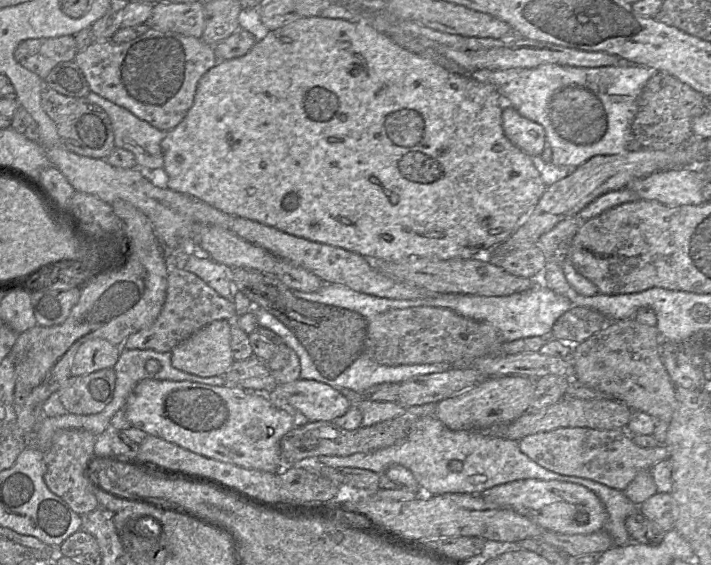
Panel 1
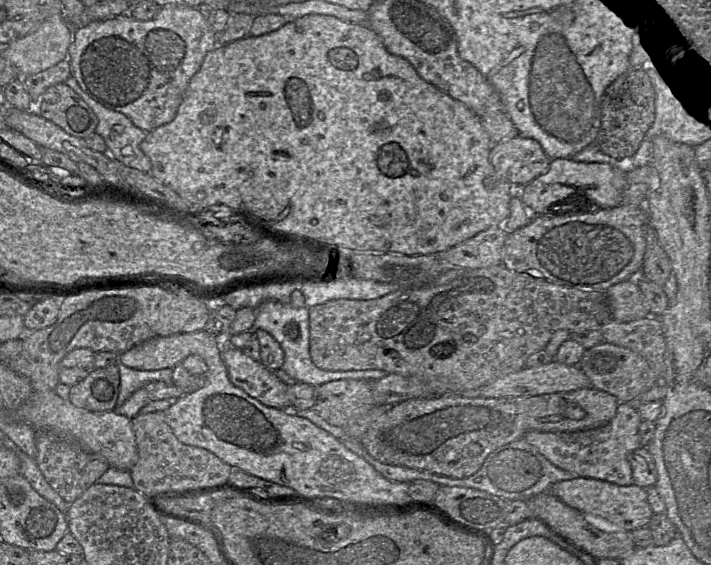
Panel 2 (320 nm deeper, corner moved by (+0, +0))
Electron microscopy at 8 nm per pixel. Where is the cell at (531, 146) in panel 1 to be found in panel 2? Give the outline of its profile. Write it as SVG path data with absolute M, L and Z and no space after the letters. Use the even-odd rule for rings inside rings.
M522 135L495 144L490 152L490 162L497 176L506 179L514 187L523 187L542 175L547 170L550 161L537 140Z

